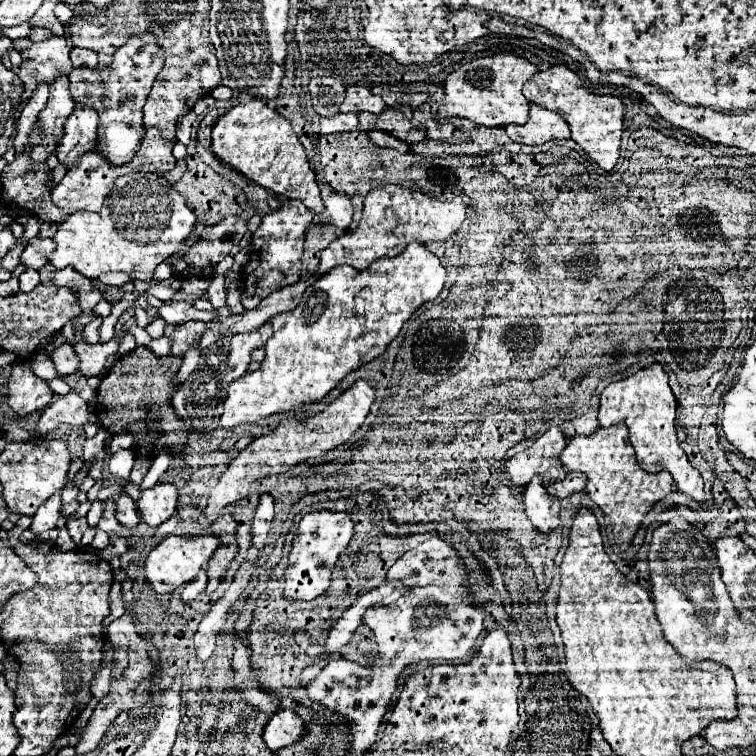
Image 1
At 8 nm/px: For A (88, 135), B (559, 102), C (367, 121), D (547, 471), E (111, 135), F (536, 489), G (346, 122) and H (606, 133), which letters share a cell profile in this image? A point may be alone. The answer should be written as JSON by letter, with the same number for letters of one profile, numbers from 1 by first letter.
{"A":1,"B":2,"C":3,"D":4,"E":5,"F":6,"G":7,"H":2}

